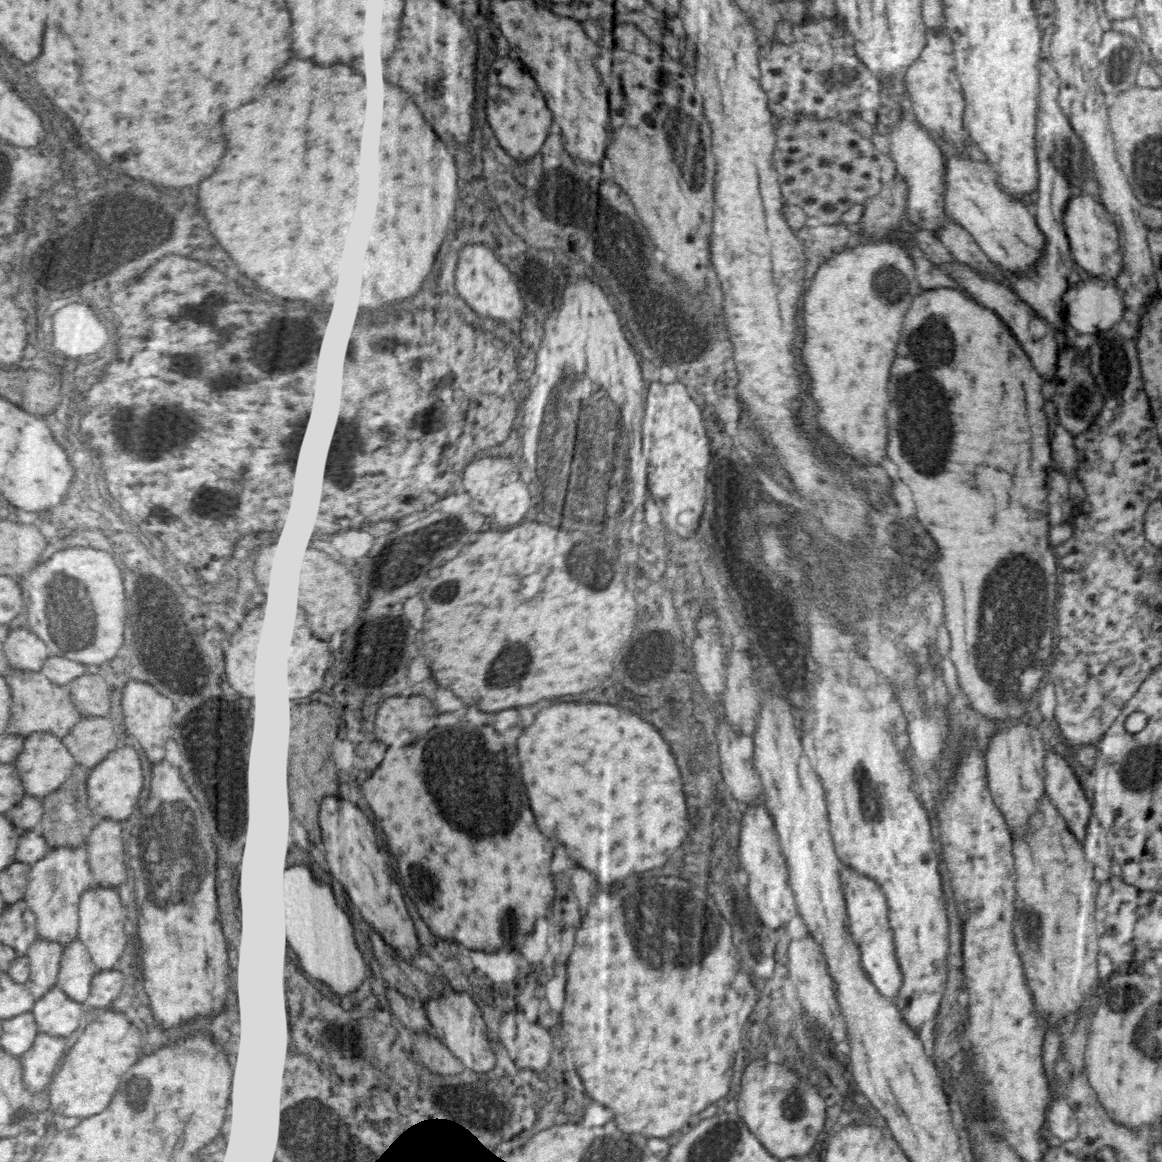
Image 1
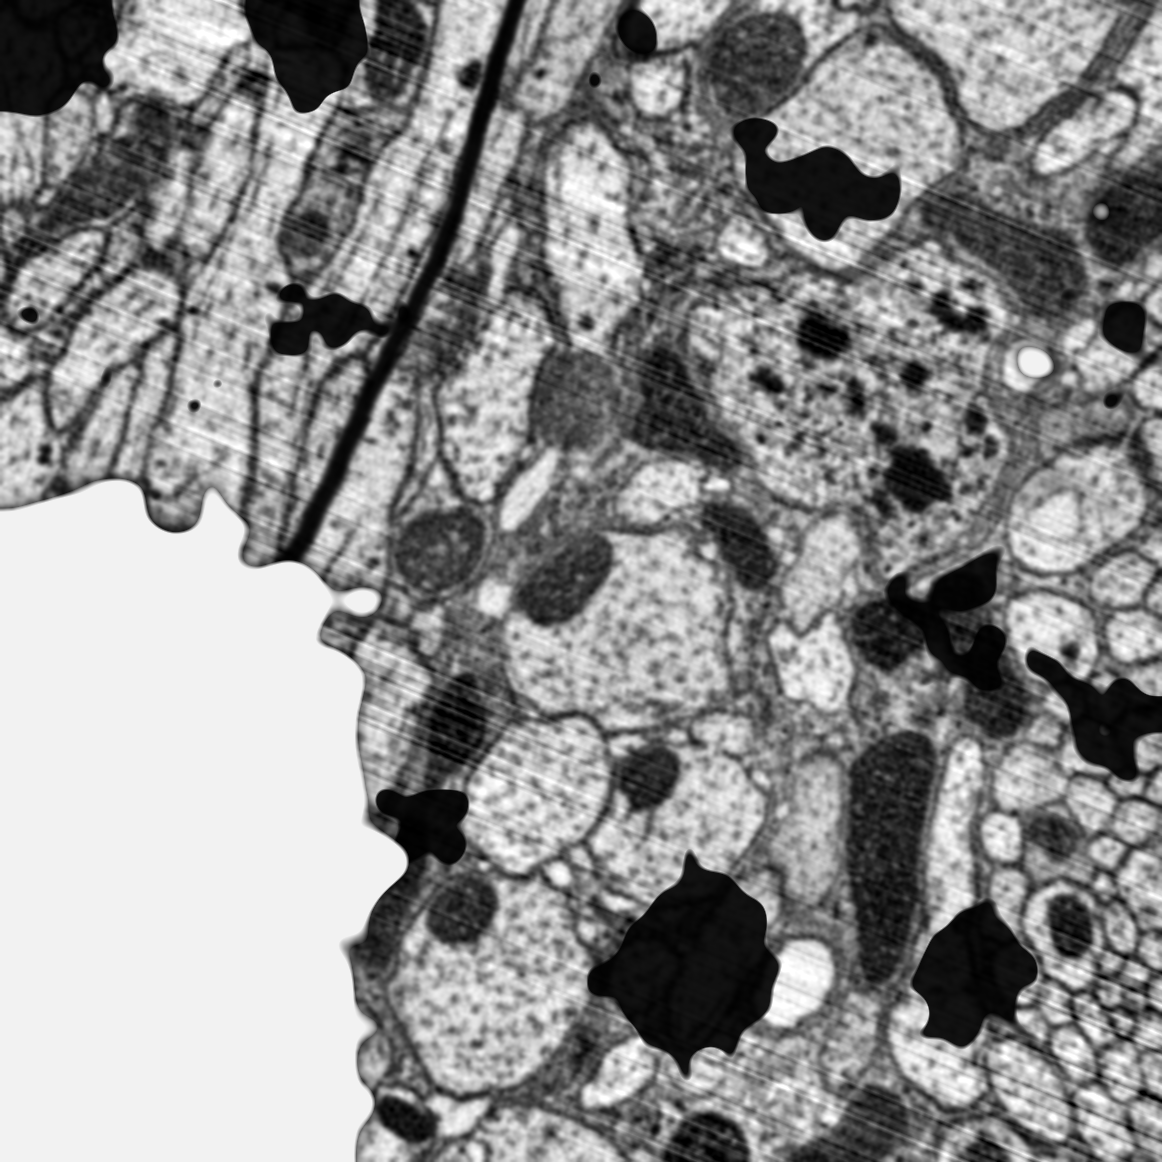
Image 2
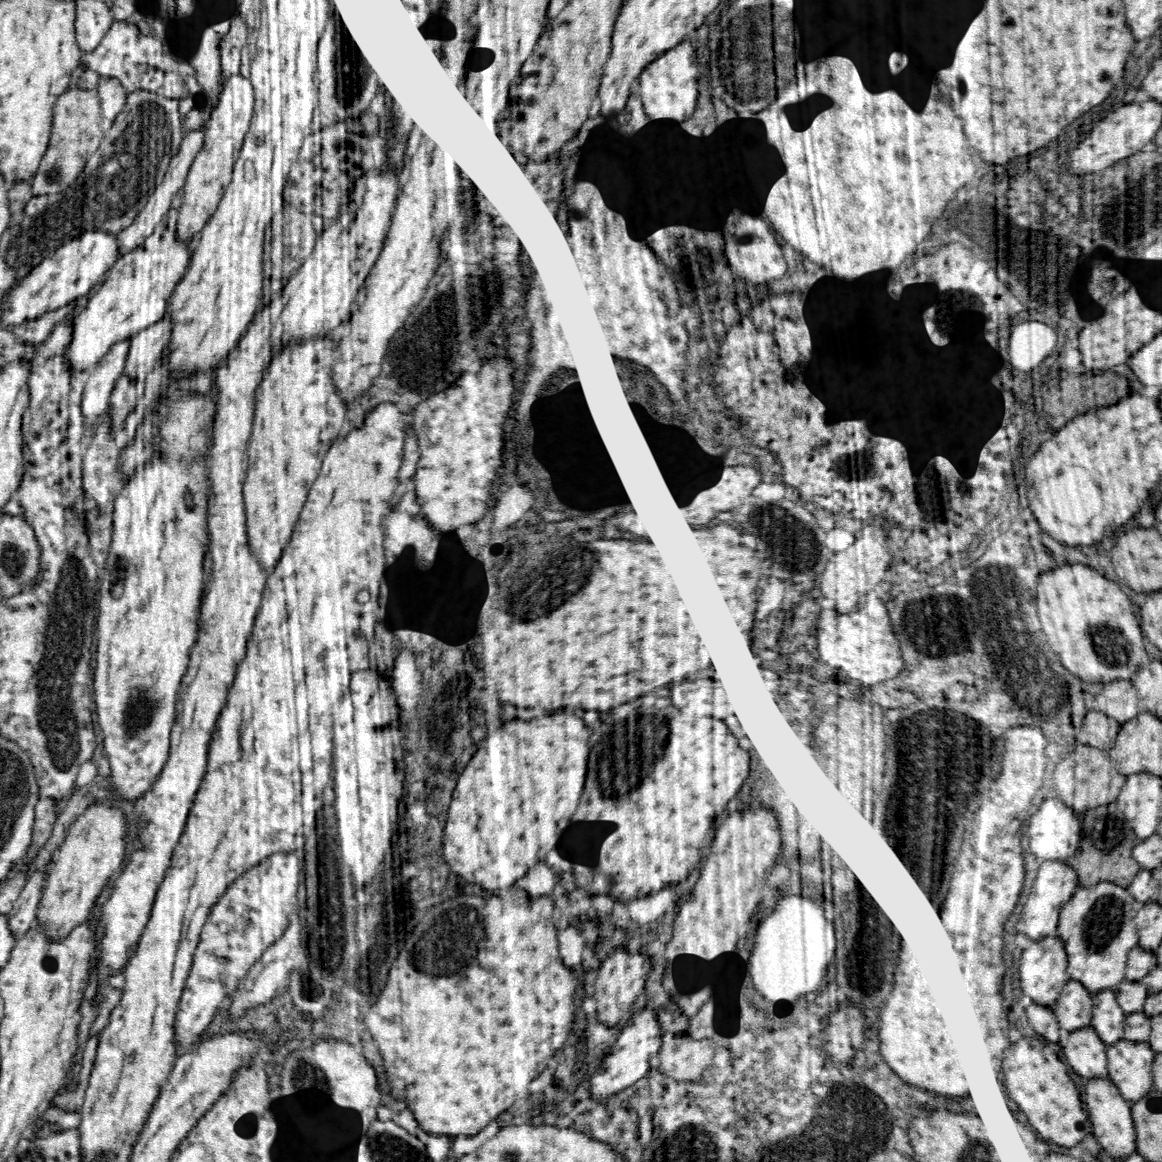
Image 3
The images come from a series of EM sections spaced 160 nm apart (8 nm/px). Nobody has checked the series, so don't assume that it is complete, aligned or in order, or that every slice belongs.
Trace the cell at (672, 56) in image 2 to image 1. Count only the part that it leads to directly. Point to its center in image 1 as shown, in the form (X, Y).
(518, 111)

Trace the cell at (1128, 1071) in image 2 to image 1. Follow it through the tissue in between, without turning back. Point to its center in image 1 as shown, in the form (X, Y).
(19, 1034)

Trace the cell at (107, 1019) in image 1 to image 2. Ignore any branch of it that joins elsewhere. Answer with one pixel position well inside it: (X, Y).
(1027, 1091)

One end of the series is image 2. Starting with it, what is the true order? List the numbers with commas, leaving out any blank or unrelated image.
2, 3, 1

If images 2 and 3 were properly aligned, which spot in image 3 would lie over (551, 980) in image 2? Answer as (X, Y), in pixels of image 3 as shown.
(536, 998)

